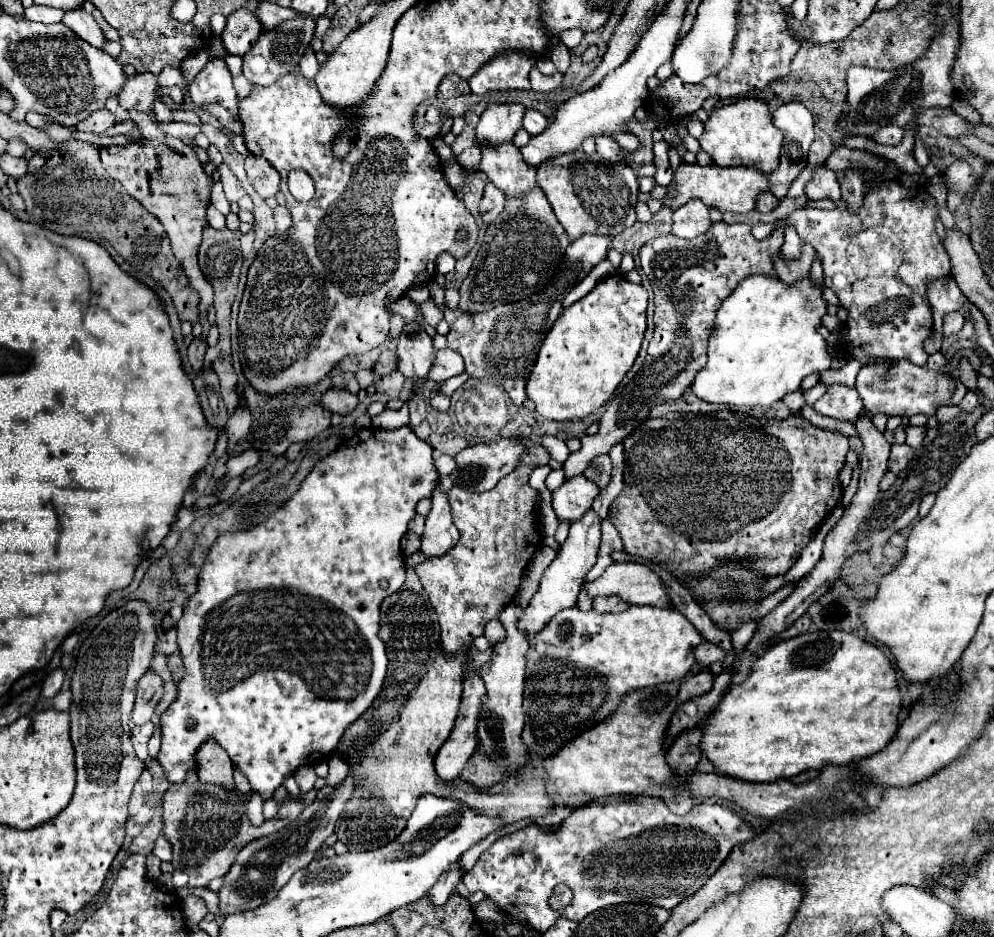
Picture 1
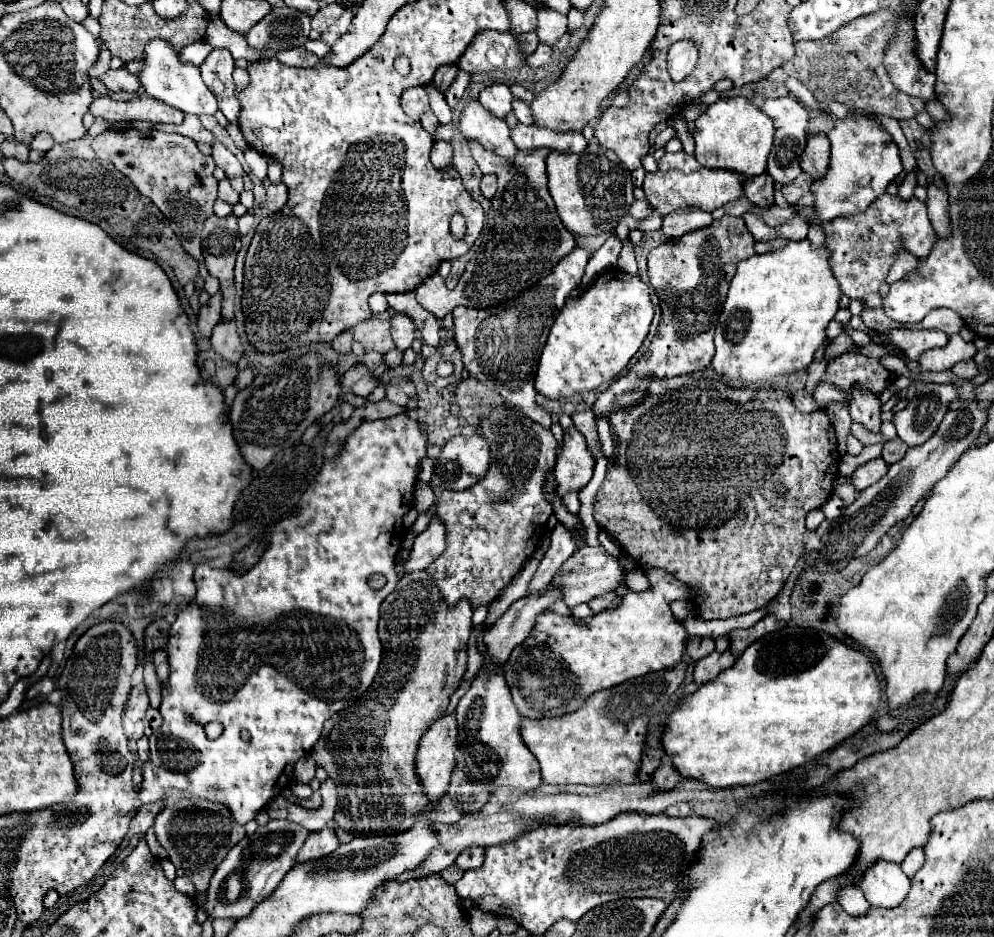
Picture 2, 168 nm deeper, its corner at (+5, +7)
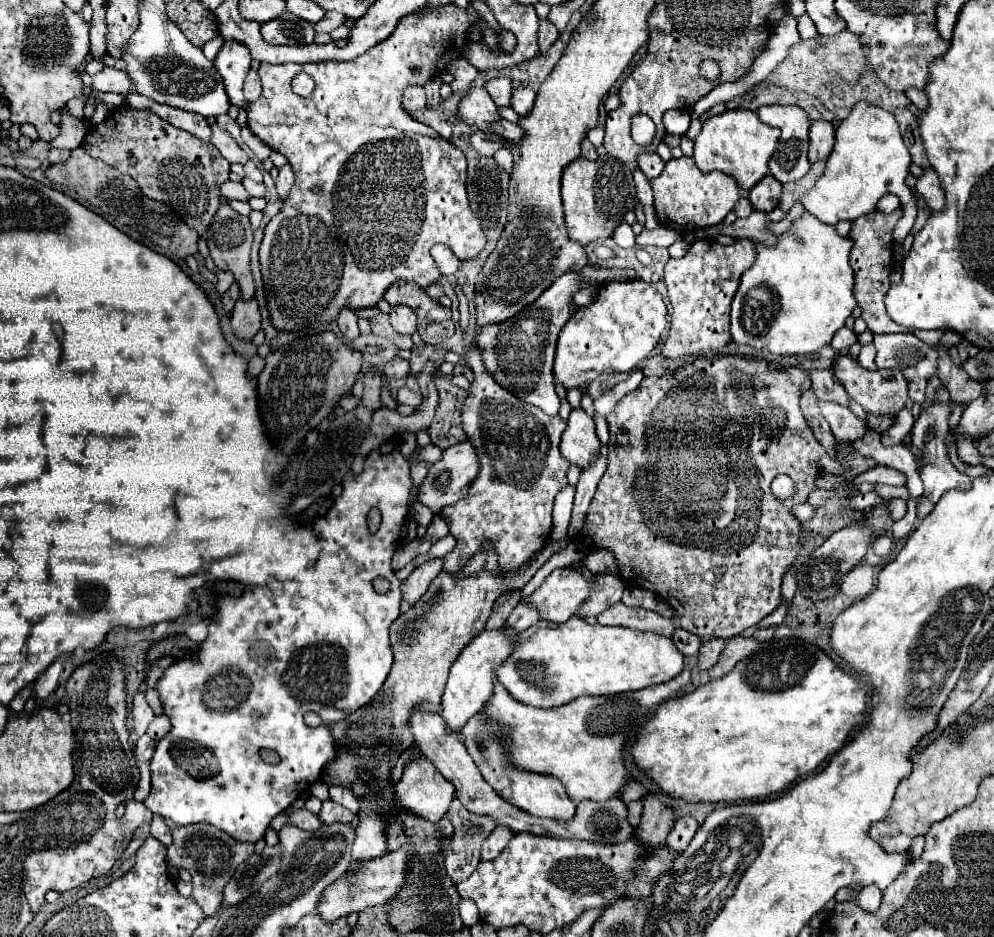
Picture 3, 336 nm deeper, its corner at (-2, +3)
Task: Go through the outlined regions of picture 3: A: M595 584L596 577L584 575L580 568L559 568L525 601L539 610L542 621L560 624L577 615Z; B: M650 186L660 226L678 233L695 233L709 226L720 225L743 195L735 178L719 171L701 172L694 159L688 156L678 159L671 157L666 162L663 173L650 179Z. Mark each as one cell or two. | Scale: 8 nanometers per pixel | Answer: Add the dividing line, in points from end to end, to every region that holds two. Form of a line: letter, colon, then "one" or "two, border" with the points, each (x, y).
A: one
B: one

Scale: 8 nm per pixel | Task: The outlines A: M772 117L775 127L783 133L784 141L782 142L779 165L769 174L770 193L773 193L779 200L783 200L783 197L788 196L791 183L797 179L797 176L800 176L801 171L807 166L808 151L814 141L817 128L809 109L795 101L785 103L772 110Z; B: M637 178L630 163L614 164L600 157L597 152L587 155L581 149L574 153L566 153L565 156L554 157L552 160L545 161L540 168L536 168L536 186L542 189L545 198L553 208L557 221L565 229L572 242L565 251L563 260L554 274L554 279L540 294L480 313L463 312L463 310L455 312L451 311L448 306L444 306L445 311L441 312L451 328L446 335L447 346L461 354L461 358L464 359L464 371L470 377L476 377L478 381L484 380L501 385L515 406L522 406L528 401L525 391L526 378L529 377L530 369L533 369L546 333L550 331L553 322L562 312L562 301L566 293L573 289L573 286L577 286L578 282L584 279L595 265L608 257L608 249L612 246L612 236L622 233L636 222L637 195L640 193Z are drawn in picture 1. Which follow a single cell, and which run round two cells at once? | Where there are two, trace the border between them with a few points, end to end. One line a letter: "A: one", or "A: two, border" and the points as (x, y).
A: one
B: two, border (611, 236), (604, 233), (585, 232), (572, 241)

